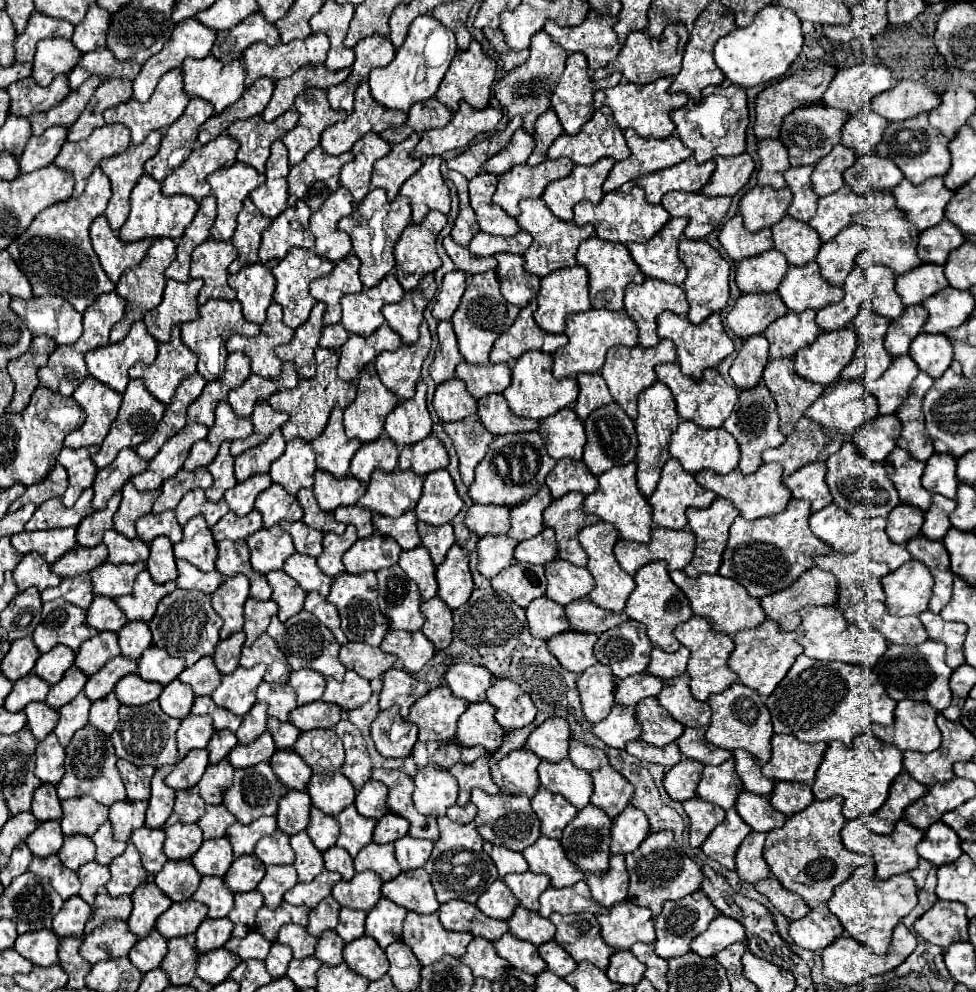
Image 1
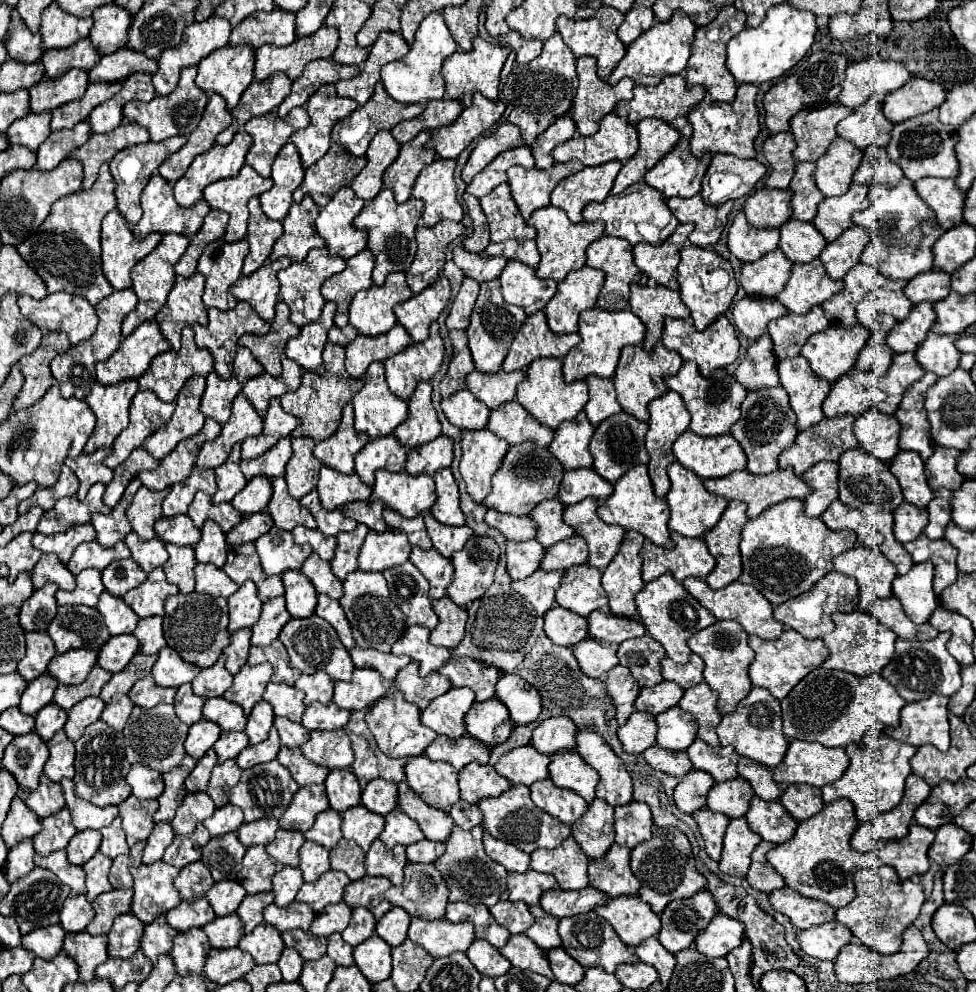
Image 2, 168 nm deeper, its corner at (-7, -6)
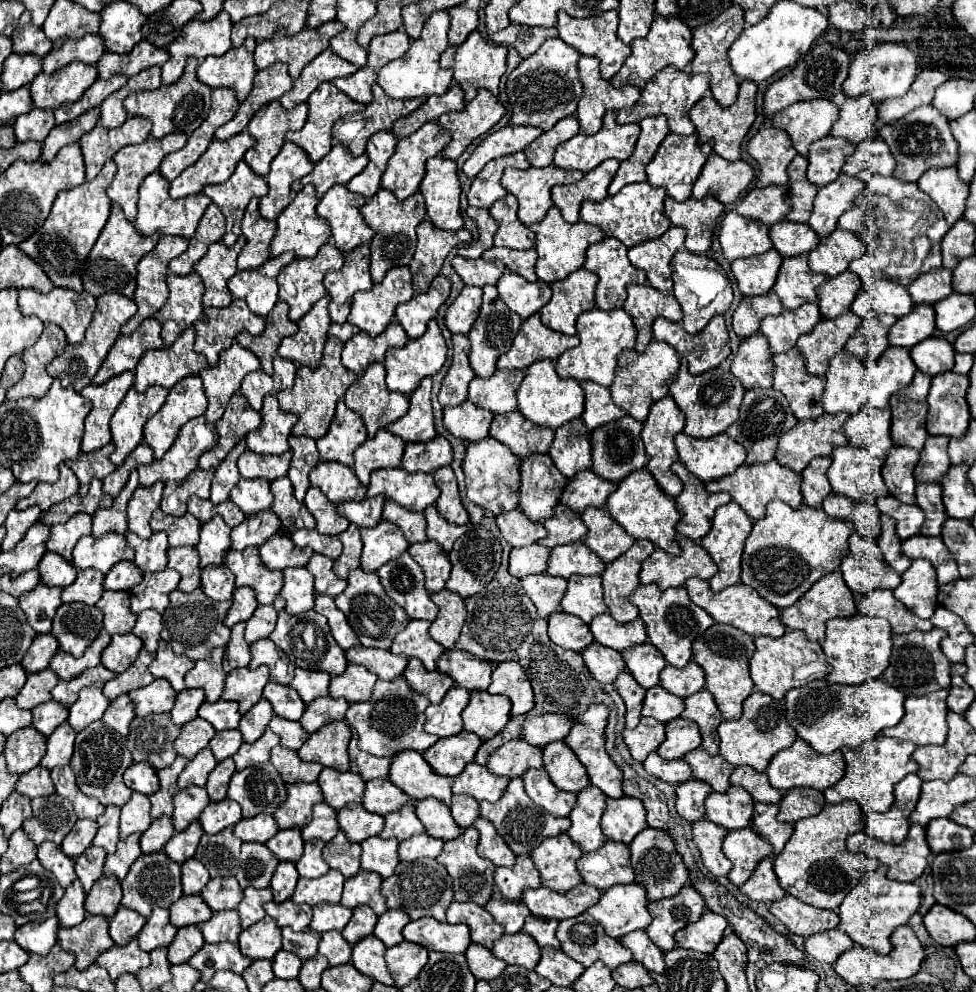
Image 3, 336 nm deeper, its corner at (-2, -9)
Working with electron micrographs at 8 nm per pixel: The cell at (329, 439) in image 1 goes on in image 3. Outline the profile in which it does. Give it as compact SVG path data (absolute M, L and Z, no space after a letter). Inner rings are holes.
M344 401L338 403L334 421L324 437L316 441L322 461L336 461L342 465L354 465L354 449L368 439L366 427L358 413L350 411Z

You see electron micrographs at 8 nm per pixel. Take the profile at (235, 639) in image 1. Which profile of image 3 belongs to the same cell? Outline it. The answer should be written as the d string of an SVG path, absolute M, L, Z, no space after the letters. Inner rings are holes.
M236 623L232 627L230 643L226 645L224 655L224 671L230 673L236 667L246 667L250 663L250 645L244 641L244 623Z

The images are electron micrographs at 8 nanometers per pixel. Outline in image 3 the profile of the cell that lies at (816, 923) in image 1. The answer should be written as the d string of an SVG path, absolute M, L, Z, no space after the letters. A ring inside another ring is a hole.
M830 929L826 933L816 933L806 939L806 951L822 963L834 963L844 951L852 949L854 941L840 929Z

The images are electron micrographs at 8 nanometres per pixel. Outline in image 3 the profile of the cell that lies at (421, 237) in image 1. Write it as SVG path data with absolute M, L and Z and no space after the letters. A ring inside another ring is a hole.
M428 219L418 225L416 233L418 233L418 245L416 245L414 259L410 263L412 285L416 293L426 293L432 279L440 273L446 255L454 247L470 243L472 235L466 229L460 231L438 229Z

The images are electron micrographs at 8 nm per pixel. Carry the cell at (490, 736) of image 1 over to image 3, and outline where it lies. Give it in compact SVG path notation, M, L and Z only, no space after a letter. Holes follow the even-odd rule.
M472 691L462 719L466 731L474 731L484 741L492 739L510 719L510 699L502 695L490 695L488 691Z

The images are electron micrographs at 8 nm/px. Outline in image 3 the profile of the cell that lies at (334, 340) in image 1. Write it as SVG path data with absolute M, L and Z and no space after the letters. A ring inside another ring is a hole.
M344 323L344 325L336 325L334 327L334 337L338 337L338 339L342 339L342 341L348 341L352 335L356 335L360 329L358 327L354 327L354 325L350 325L350 323Z

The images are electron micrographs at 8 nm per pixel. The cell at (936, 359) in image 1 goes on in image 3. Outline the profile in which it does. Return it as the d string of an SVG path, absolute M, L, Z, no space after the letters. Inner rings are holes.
M930 337L922 343L916 343L916 347L910 349L910 355L916 367L932 377L952 371L954 367L954 347L942 337Z

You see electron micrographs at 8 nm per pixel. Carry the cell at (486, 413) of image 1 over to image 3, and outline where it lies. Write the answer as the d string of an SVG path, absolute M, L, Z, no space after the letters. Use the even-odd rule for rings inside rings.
M520 411L496 415L490 425L490 437L504 443L516 457L524 459L534 453L548 453L554 439L554 431L548 427L538 427L524 419Z

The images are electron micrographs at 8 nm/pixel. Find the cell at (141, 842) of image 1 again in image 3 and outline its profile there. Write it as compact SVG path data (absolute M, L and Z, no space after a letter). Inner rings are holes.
M160 815L150 823L150 827L140 837L140 849L142 853L154 853L160 851L166 841L174 835L174 825L170 815Z

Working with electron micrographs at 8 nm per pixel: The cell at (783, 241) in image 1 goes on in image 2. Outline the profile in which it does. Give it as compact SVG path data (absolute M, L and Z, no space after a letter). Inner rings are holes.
M787 220L781 228L781 242L779 248L791 262L811 262L819 258L821 250L825 248L825 238L811 222L797 222Z

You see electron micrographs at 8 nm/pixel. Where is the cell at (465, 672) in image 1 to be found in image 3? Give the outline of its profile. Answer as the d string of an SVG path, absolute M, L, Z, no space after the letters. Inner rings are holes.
M446 649L438 659L438 671L450 675L458 687L472 689L488 689L490 675L492 675L492 663L482 661L468 651L462 649Z

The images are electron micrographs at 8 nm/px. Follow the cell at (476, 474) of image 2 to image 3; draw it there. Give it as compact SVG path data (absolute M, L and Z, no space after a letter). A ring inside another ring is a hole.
M492 437L466 443L468 451L462 463L466 475L466 495L472 503L492 511L494 515L502 515L518 507L518 483L520 483L520 459L512 455L502 443Z

